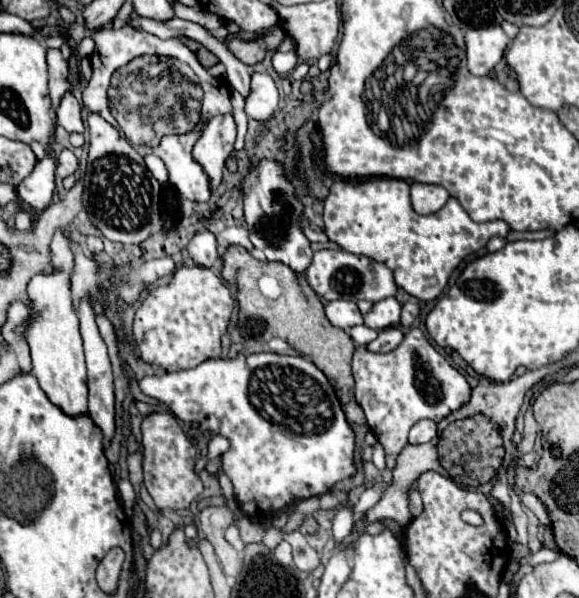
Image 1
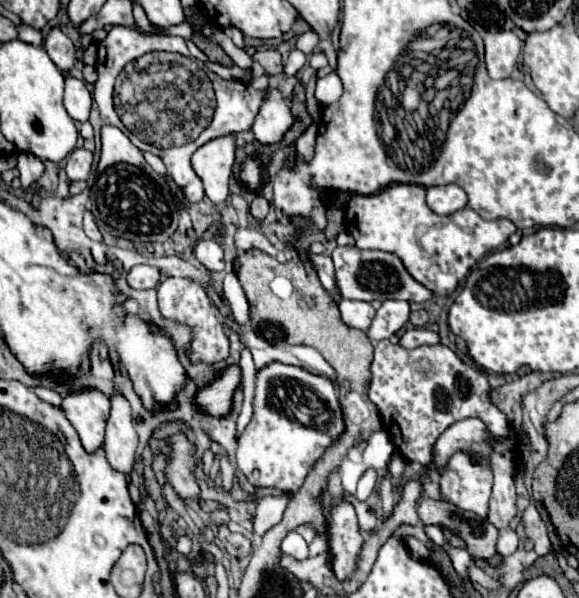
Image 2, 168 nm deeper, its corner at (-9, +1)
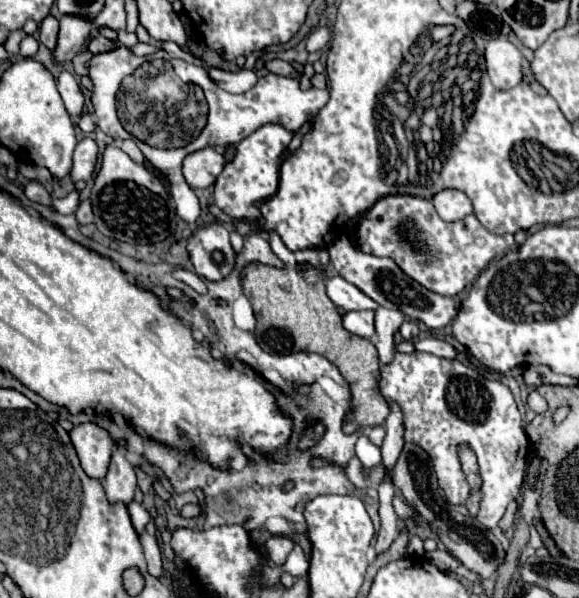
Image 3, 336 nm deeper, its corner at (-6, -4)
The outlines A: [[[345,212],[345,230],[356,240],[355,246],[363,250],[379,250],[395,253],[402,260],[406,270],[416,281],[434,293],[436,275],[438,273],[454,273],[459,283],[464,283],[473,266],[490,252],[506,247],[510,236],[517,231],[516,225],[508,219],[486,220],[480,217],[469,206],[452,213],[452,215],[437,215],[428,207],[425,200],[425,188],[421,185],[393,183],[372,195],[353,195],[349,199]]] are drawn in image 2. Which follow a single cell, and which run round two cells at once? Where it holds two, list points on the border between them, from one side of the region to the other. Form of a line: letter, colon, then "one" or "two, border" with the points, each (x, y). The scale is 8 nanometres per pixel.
A: one

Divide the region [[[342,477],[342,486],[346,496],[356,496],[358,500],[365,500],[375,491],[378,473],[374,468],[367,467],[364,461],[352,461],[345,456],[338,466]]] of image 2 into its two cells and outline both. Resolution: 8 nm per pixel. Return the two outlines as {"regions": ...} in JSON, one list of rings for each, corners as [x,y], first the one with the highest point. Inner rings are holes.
{"regions":[[[[345,456],[338,468],[342,477],[341,483],[344,487],[345,495],[354,496],[357,491],[357,483],[360,477],[362,477],[362,474],[365,473],[366,469],[369,467],[367,467],[364,461],[356,461],[356,463],[354,463],[352,459],[348,459],[348,457]]],[[[374,468],[366,469],[366,472],[362,474],[358,483],[355,496],[358,500],[365,500],[371,496],[371,493],[375,491],[376,480],[378,479],[378,473]]]]}

